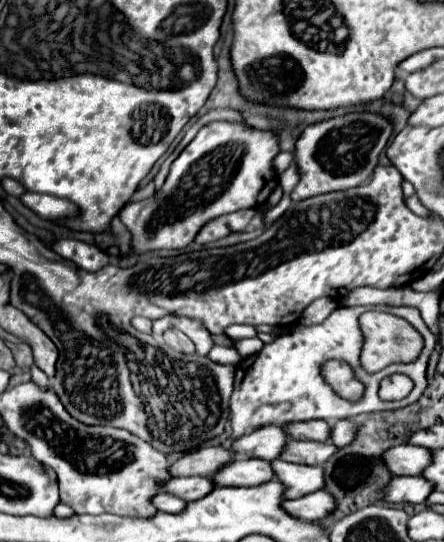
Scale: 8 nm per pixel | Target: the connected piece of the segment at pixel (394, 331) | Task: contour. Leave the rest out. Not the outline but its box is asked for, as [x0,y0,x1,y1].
[360,312,424,372]

